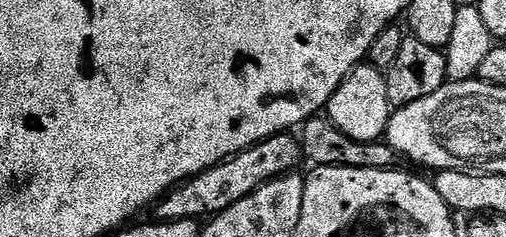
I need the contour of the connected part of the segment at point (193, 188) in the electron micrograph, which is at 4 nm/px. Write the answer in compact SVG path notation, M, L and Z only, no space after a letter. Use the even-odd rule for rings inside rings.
M290 131L277 133L240 151L236 156L229 157L219 165L213 165L196 176L189 177L170 190L165 197L159 197L152 213L155 213L158 221L179 221L189 217L209 219L232 207L232 203L240 203L240 199L252 195L252 191L256 191L261 185L295 172L301 161L304 161L301 140Z

